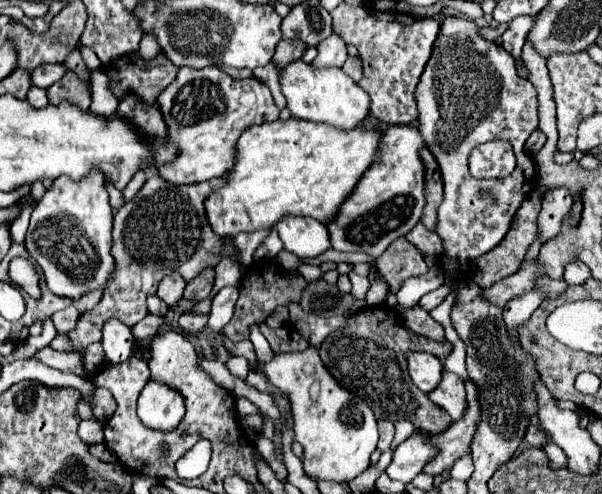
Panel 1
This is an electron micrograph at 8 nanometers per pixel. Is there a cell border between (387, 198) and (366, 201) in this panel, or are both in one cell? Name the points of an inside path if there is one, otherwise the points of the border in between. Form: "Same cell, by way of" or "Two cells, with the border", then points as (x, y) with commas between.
Same cell, by way of (376, 201)

